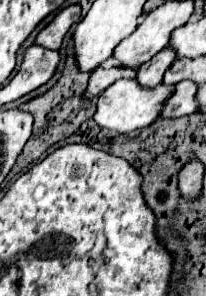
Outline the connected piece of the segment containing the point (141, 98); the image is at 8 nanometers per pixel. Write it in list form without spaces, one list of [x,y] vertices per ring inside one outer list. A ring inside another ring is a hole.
[[[133,78],[117,80],[115,84],[111,84],[99,96],[93,120],[95,120],[97,126],[109,128],[109,130],[115,130],[115,132],[121,132],[121,134],[145,128],[145,126],[149,126],[151,122],[155,122],[159,118],[161,104],[173,94],[173,90],[175,90],[175,86],[165,86],[165,84],[159,84],[157,88],[143,88]]]

